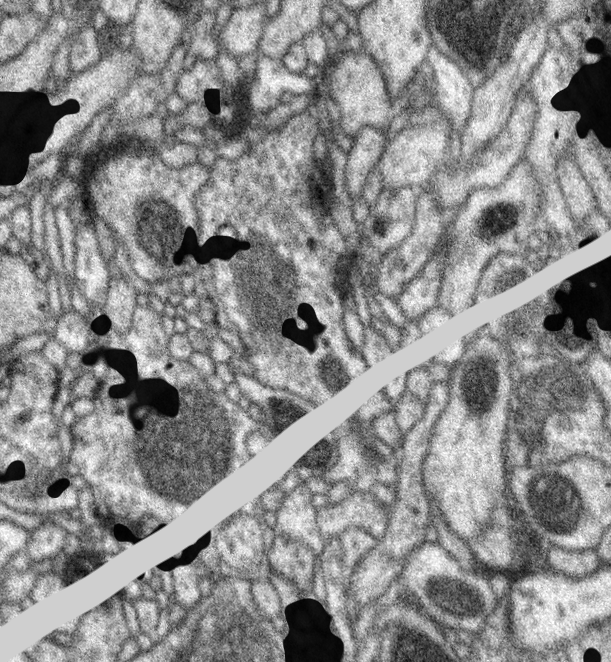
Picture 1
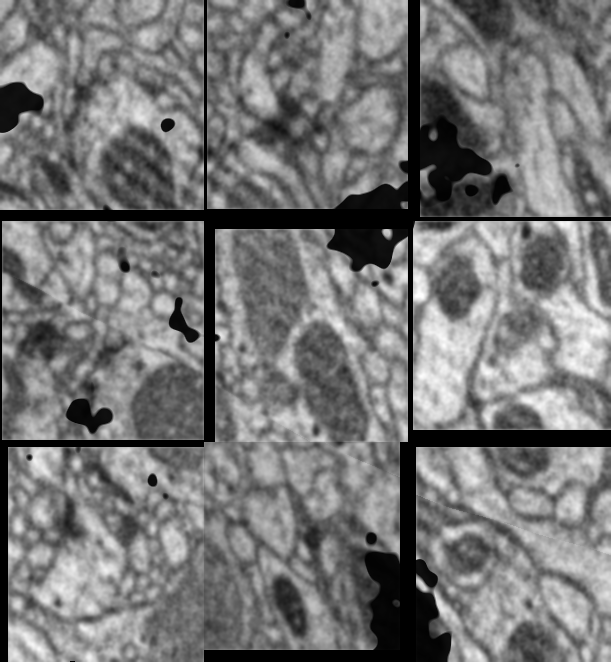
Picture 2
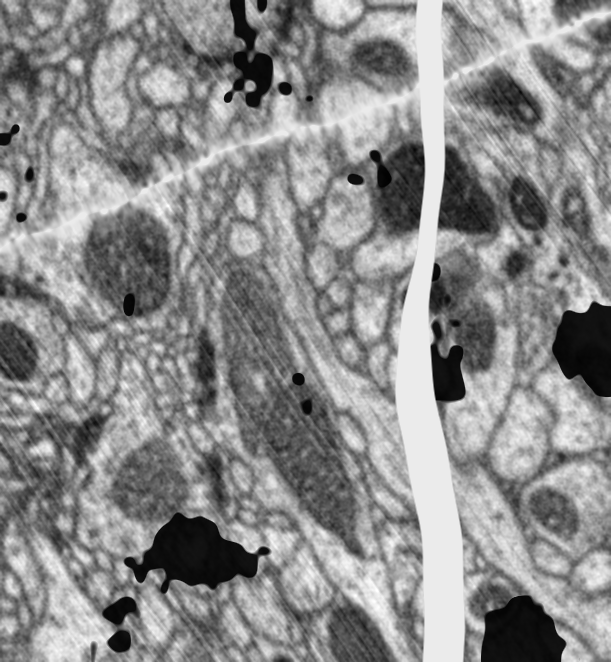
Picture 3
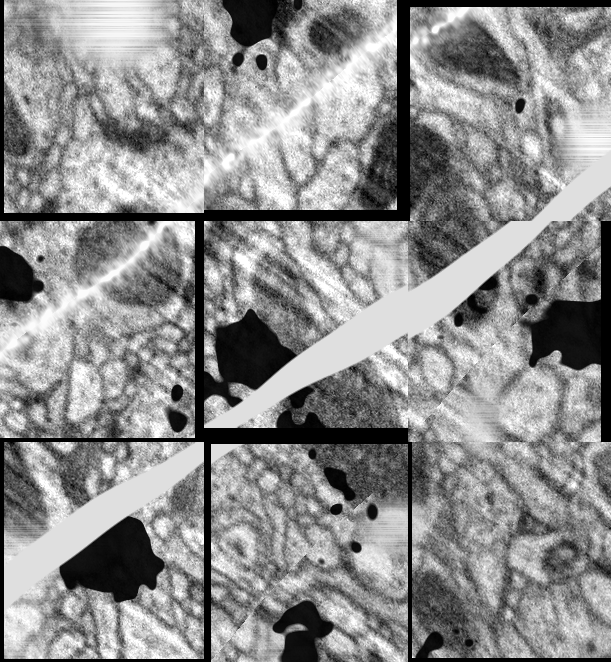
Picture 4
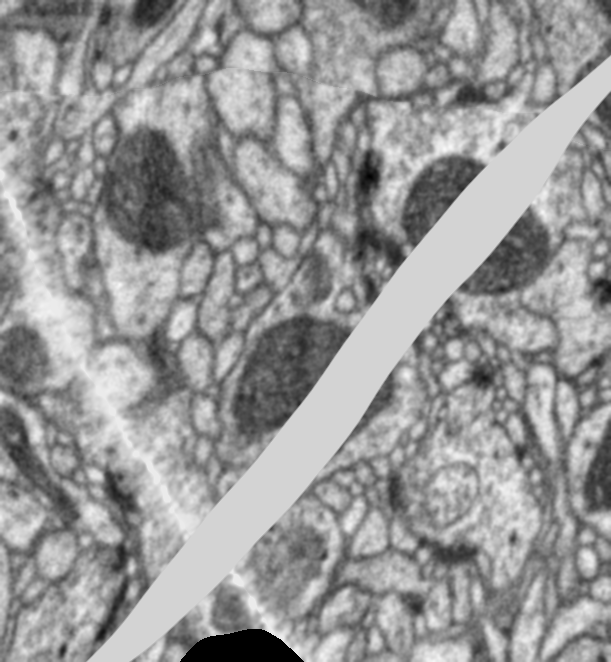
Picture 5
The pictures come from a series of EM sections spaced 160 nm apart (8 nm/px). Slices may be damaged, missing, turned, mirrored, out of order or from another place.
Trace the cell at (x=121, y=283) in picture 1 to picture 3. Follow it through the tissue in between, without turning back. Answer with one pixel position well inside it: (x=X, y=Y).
(x=107, y=363)

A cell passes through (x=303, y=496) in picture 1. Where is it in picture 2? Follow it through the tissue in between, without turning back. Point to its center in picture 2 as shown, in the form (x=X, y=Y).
(x=266, y=470)

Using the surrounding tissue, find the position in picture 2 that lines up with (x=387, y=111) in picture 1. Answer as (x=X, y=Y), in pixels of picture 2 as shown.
(x=380, y=57)

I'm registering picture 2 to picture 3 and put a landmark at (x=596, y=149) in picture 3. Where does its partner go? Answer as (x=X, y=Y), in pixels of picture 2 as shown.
(x=592, y=85)

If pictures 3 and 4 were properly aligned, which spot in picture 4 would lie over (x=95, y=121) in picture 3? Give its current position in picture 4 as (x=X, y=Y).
(x=109, y=100)

